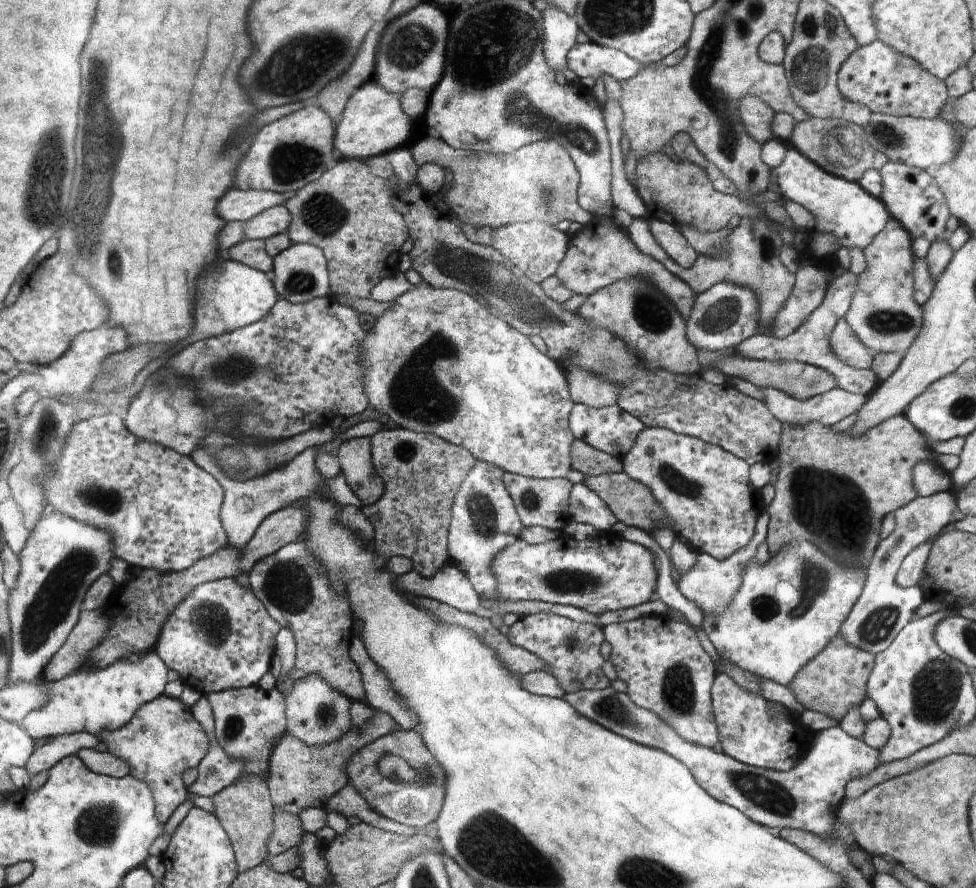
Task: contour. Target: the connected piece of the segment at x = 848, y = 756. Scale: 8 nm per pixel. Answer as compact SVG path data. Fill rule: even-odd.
M611 684L605 689L582 689L575 693L566 693L562 698L569 701L579 713L582 713L582 716L601 724L604 728L610 729L628 740L636 741L638 744L670 753L670 756L676 757L682 761L682 764L690 768L699 784L711 797L740 809L749 817L749 820L758 822L773 831L781 831L783 828L800 829L820 835L829 841L841 839L837 834L836 818L840 804L845 799L845 788L851 780L869 775L882 764L881 753L878 749L870 748L870 745L867 745L863 739L851 737L843 728L834 726L832 730L822 729L820 732L816 732L815 739L809 751L803 756L801 763L789 771L782 772L753 767L737 761L718 749L684 740L674 728L662 720L661 716L634 704L628 693L612 689Z

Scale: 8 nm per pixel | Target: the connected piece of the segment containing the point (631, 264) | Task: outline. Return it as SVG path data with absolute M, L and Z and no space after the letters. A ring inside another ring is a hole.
M612 218L605 219L601 219L598 223L592 222L583 226L579 233L576 233L573 238L569 238L567 251L556 272L556 276L562 281L562 284L565 284L566 288L571 289L574 294L591 295L598 289L608 287L612 283L625 282L626 279L648 279L650 284L654 284L655 287L658 286L659 290L665 293L666 298L670 298L677 305L677 309L688 322L689 316L693 314L693 308L696 307L697 292L689 284L686 284L681 277L670 273L660 261L651 256L646 256L640 251L626 229L618 226Z

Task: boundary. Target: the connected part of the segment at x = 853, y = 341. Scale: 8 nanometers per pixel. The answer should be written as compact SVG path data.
M842 318L832 330L830 340L834 352L850 366L857 369L870 369L875 352L872 352Z

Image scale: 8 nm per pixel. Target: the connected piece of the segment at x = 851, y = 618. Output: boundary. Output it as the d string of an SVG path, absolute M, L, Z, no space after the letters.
M948 487L936 494L914 499L905 507L893 513L895 527L885 539L878 543L873 559L866 570L865 581L858 600L852 606L849 615L840 627L839 634L855 647L870 651L873 655L886 650L898 633L914 617L915 610L925 601L923 590L913 587L901 587L896 575L902 561L923 542L934 540L942 534L941 530L957 516L957 497Z

